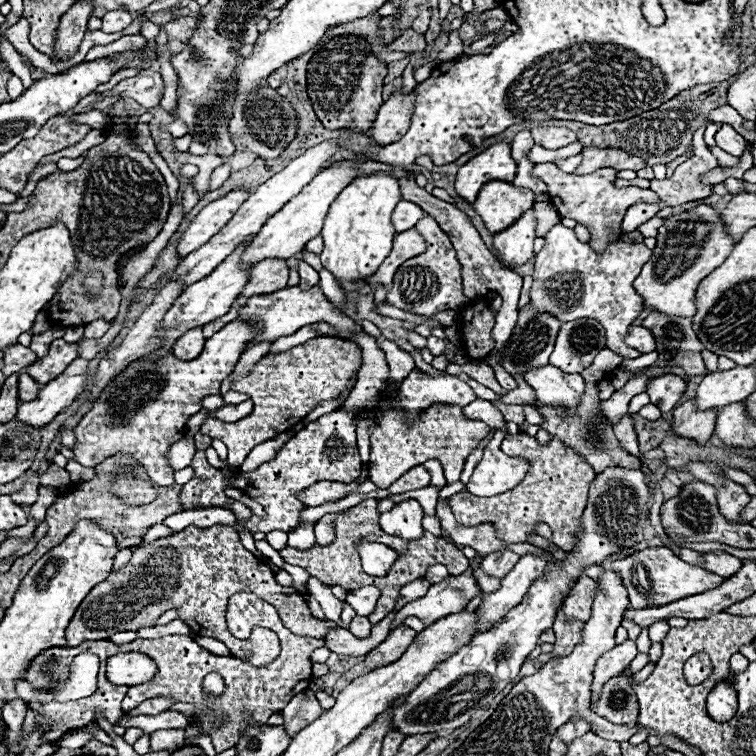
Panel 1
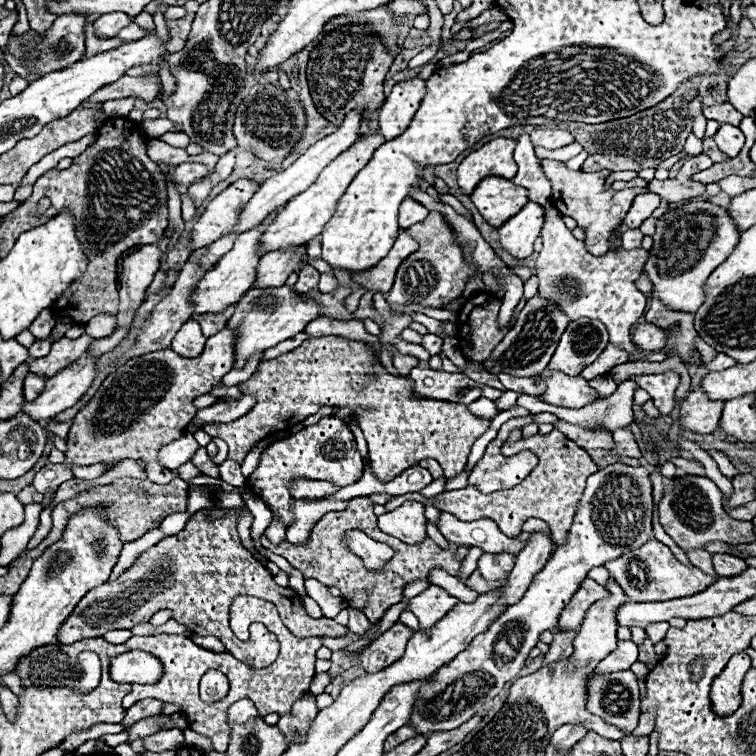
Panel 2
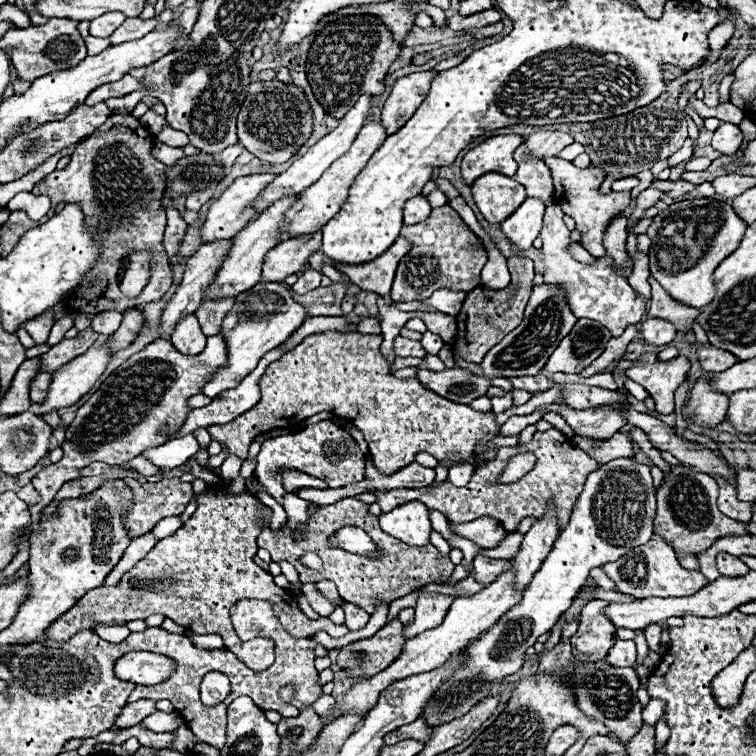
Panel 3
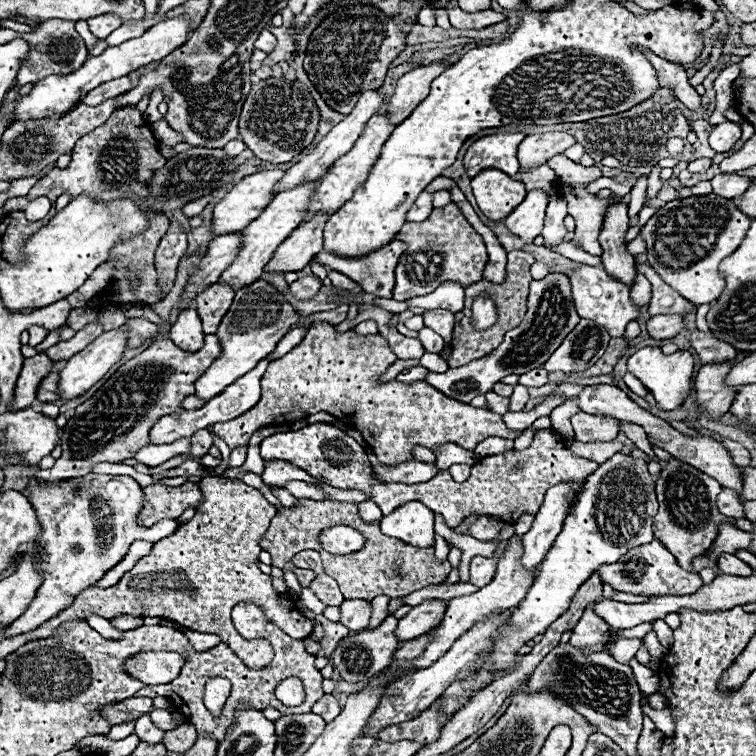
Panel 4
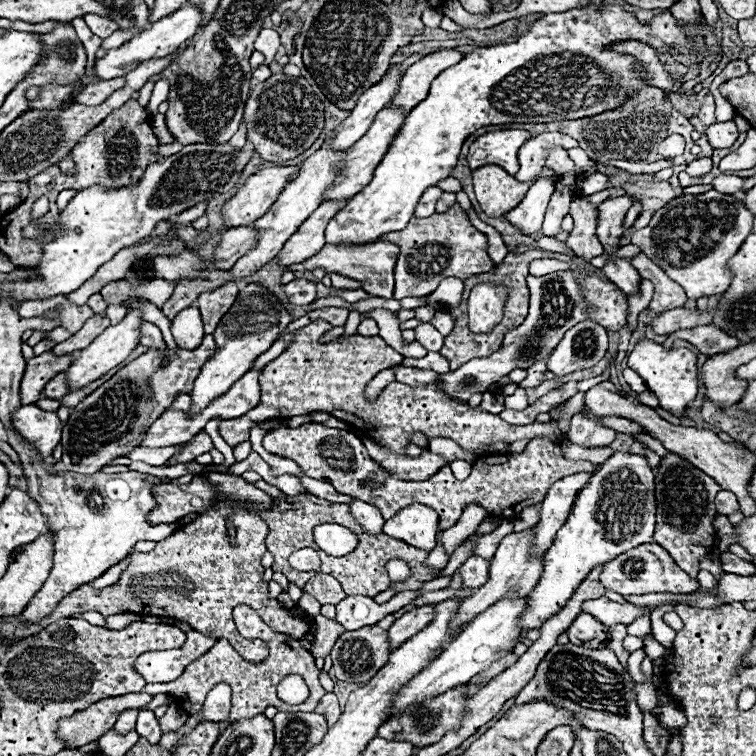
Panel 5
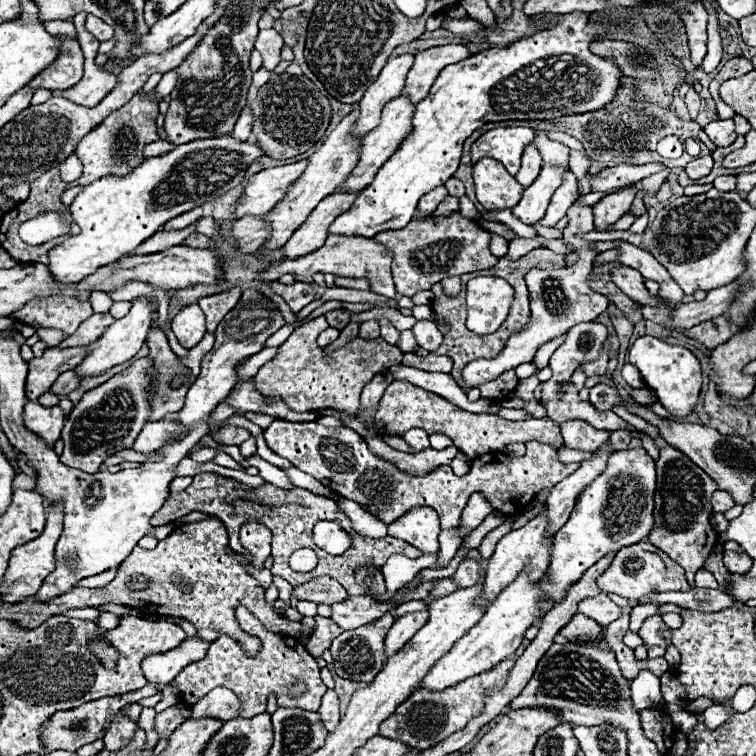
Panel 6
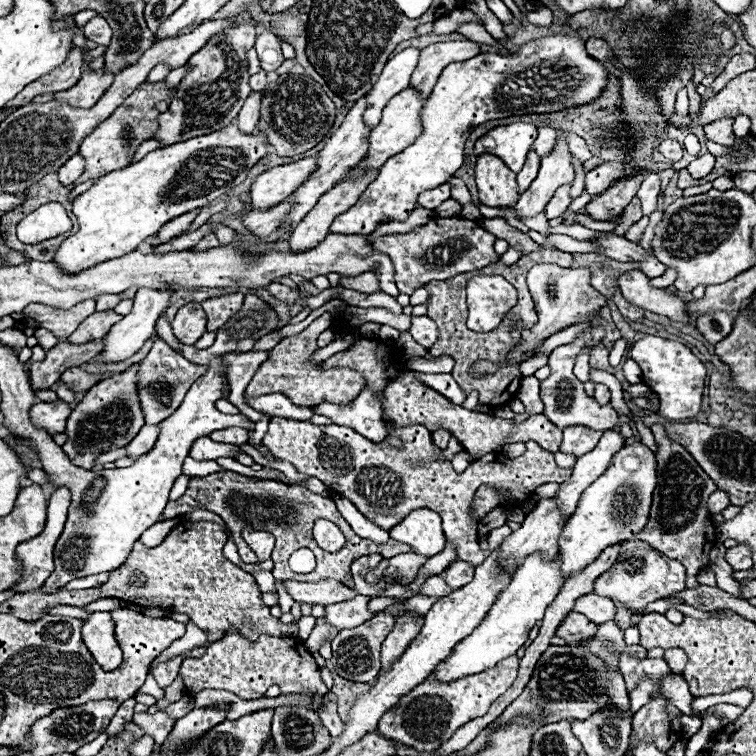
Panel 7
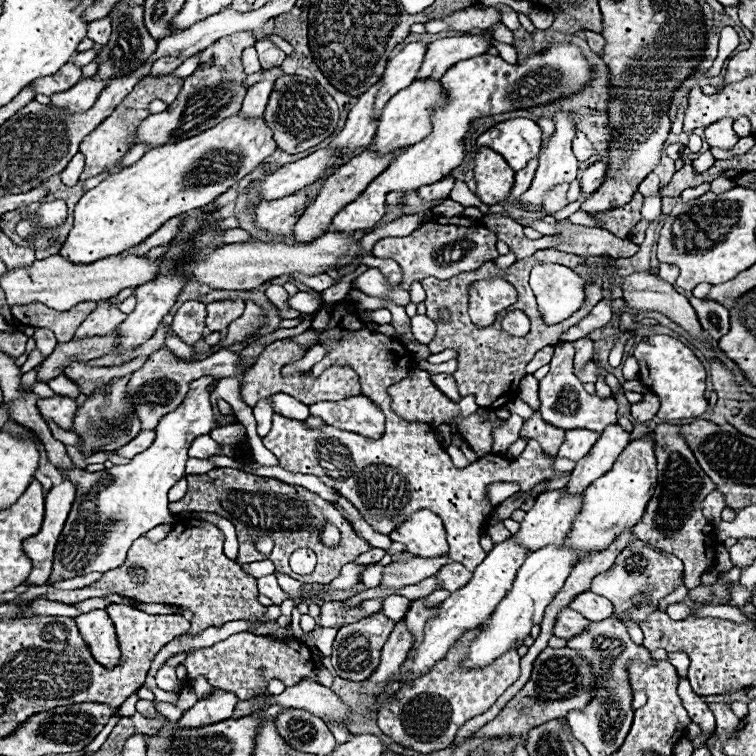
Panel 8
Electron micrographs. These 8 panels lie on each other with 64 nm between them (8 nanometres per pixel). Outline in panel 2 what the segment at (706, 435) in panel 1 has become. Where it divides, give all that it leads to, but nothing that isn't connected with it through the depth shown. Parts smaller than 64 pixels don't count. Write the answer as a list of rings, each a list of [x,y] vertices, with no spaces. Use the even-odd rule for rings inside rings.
[[[698,388],[688,394],[688,398],[680,404],[678,422],[682,430],[690,430],[696,434],[712,434],[718,428],[718,420],[722,416],[724,402],[712,402]]]

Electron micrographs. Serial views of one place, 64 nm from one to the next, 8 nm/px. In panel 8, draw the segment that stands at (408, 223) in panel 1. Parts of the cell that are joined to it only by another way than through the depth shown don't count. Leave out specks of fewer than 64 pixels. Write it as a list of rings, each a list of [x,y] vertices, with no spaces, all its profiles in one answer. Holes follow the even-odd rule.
[[[448,176],[444,180],[440,180],[440,184],[432,184],[432,186],[426,186],[426,188],[420,188],[418,190],[418,196],[426,202],[434,202],[434,200],[444,200],[450,196],[450,190],[454,188],[454,178]]]

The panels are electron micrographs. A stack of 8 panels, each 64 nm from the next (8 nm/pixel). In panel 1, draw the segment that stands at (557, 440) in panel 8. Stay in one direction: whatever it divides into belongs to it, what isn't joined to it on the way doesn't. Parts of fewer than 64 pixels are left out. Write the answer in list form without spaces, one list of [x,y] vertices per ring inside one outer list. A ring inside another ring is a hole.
[[[318,336],[300,346],[290,348],[288,352],[266,354],[254,364],[254,368],[246,376],[234,378],[230,382],[232,390],[252,396],[252,416],[238,422],[222,422],[216,418],[208,418],[202,424],[200,432],[210,438],[222,440],[228,446],[226,462],[230,466],[240,466],[254,446],[278,436],[280,432],[290,430],[310,410],[314,410],[318,402],[338,398],[346,390],[352,372],[356,372],[360,364],[362,352],[358,344],[338,336]],[[432,406],[424,410],[416,424],[408,426],[400,420],[400,410],[378,410],[372,428],[372,452],[368,462],[368,476],[378,488],[388,488],[400,476],[404,476],[410,468],[436,458],[442,464],[444,476],[448,484],[460,480],[460,472],[468,454],[480,444],[482,438],[488,436],[490,426],[480,420],[464,420],[460,406]]]

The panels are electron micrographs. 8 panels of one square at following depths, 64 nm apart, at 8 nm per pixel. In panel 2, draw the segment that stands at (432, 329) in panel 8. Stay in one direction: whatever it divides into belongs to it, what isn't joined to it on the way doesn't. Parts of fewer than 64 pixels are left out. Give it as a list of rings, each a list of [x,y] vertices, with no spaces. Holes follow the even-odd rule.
[[[426,334],[422,346],[424,346],[432,356],[436,356],[436,354],[442,352],[442,338],[438,338],[438,336],[434,336],[434,334]]]

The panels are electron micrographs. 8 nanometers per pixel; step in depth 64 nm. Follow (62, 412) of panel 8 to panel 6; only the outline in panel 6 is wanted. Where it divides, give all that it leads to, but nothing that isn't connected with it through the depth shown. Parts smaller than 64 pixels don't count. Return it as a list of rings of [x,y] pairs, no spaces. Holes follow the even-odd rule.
[[[28,402],[24,406],[22,420],[24,420],[26,430],[30,430],[38,438],[42,438],[48,448],[52,448],[56,444],[62,428],[64,428],[64,414],[62,414],[60,406],[44,408],[38,402]]]

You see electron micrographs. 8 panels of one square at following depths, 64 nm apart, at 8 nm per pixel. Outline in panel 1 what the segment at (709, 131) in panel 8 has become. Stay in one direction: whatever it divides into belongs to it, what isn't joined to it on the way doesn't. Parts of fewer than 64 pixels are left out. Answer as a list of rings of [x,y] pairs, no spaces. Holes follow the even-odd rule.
[[[722,124],[722,128],[720,128],[718,134],[716,134],[716,144],[718,144],[718,148],[726,150],[728,154],[740,158],[740,156],[744,154],[744,150],[746,150],[746,144],[748,144],[748,142],[746,142],[732,126]]]

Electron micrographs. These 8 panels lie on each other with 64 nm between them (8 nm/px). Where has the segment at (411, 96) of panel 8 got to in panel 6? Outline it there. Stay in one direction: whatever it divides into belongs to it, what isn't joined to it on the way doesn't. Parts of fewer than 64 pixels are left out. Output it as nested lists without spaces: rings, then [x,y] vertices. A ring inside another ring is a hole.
[[[404,96],[394,98],[392,102],[388,102],[384,106],[382,116],[380,116],[380,124],[374,130],[370,130],[360,142],[360,158],[358,158],[356,168],[350,172],[350,176],[344,180],[344,184],[338,186],[334,192],[360,192],[372,182],[372,176],[376,176],[376,172],[380,170],[380,164],[384,164],[384,160],[388,160],[388,156],[400,146],[400,140],[404,140],[404,136],[408,136],[408,132],[412,132],[410,124],[412,124],[414,108],[416,106]]]

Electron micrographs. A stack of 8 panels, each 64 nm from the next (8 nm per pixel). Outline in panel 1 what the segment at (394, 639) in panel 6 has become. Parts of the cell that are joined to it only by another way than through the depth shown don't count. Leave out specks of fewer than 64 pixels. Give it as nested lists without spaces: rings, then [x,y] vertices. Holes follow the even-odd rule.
[[[468,568],[458,576],[448,576],[444,582],[430,586],[426,596],[422,596],[420,600],[408,602],[404,608],[400,608],[390,628],[392,630],[398,628],[400,624],[404,624],[408,616],[418,616],[422,622],[432,624],[434,620],[460,612],[462,608],[466,608],[466,604],[472,598],[480,594],[482,590],[474,580],[474,570]]]

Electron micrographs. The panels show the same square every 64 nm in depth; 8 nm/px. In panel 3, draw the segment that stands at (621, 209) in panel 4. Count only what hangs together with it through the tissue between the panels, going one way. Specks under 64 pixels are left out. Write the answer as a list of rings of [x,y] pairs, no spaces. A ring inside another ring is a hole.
[[[618,216],[612,220],[612,224],[608,226],[606,234],[604,234],[604,246],[606,246],[606,254],[614,258],[614,264],[624,264],[628,260],[626,256],[626,216]]]

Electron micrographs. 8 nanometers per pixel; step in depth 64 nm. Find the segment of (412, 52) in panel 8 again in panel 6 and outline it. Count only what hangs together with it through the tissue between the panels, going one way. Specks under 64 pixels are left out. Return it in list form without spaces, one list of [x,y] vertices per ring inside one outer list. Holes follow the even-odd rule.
[[[404,54],[390,60],[384,66],[382,74],[376,78],[376,82],[370,84],[368,92],[364,92],[362,100],[358,102],[358,118],[352,130],[354,136],[364,136],[372,128],[376,128],[384,104],[400,96],[404,88],[404,76],[408,74],[408,68],[412,68],[412,60],[414,60],[412,54]]]

